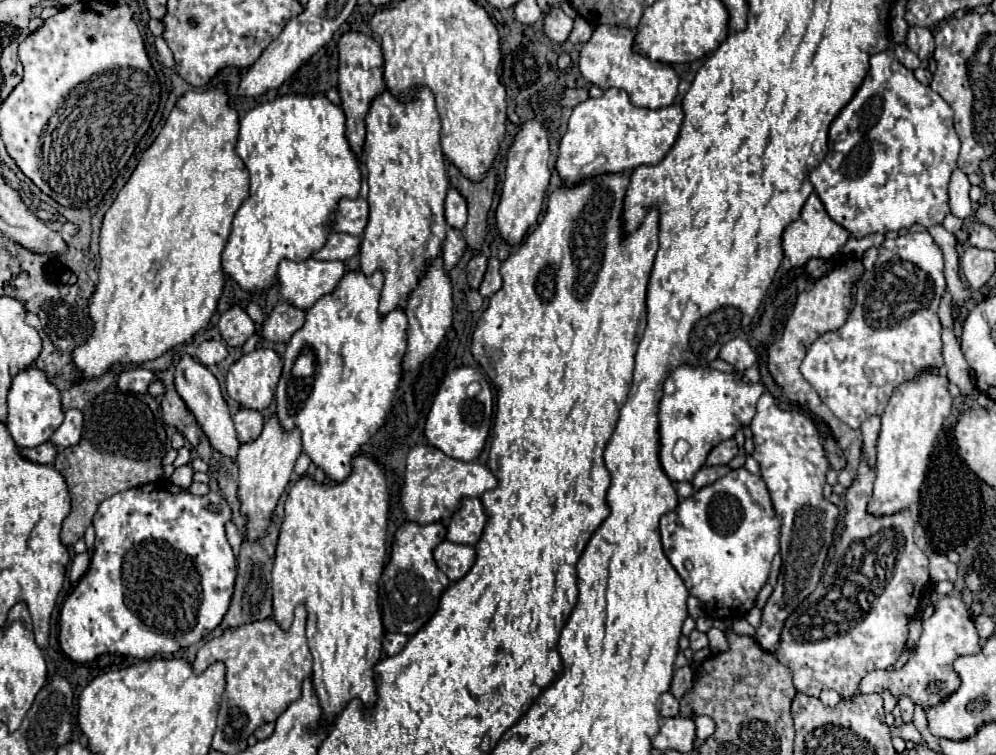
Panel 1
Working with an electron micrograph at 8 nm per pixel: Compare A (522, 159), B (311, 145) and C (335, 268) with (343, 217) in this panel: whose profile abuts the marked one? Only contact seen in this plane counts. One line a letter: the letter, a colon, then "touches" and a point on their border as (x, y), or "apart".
A: apart
B: touches (337, 209)
C: apart

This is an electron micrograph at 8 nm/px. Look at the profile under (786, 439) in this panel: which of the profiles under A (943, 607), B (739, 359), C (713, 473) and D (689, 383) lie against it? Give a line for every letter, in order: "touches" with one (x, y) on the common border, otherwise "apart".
A: apart
B: apart
C: apart
D: touches (755, 407)

